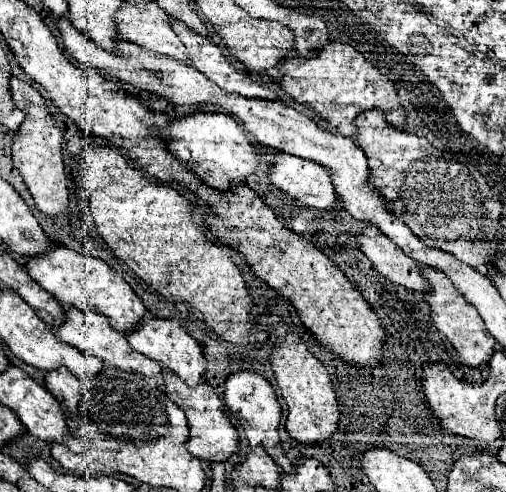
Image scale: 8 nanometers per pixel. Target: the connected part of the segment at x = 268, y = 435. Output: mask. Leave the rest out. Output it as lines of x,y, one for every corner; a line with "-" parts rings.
238,371
238,373
230,373
226,377
226,391
224,391
224,405
228,407
228,411
238,417
242,421
246,439
250,443
250,447
256,445
264,445
268,455
286,471
286,473
294,473
292,463
286,459
286,455
282,453
282,445
280,445
280,437
278,437
278,425
280,425
280,403
276,399
276,393
272,389
272,385
256,371

